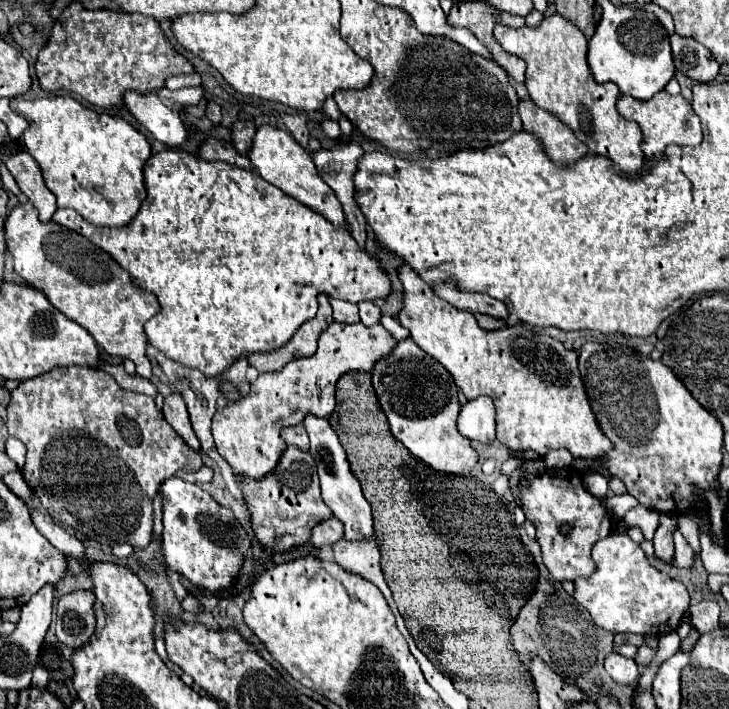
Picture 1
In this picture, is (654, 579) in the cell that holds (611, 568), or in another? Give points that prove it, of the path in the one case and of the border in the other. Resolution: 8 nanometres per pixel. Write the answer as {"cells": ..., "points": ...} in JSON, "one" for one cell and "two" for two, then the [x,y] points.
{"cells":"one","points":[[635,567]]}

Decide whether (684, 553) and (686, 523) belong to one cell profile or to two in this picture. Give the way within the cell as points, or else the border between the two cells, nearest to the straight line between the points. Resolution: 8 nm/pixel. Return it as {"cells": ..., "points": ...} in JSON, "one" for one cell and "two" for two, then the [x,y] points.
{"cells":"two","points":[[678,528],[680,529],[680,532],[684,535],[684,538],[688,541],[688,544],[690,544],[690,546],[696,552]]}

